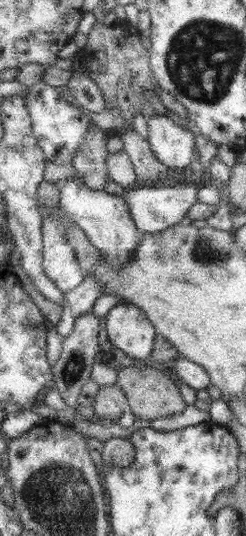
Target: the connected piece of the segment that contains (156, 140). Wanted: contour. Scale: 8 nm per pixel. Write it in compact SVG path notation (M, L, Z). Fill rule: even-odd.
M151 113L151 118L147 120L148 141L150 142L153 152L158 159L171 169L187 170L196 165L194 160L196 150L196 134L194 128L185 128L175 124L171 118L166 115L156 115Z

